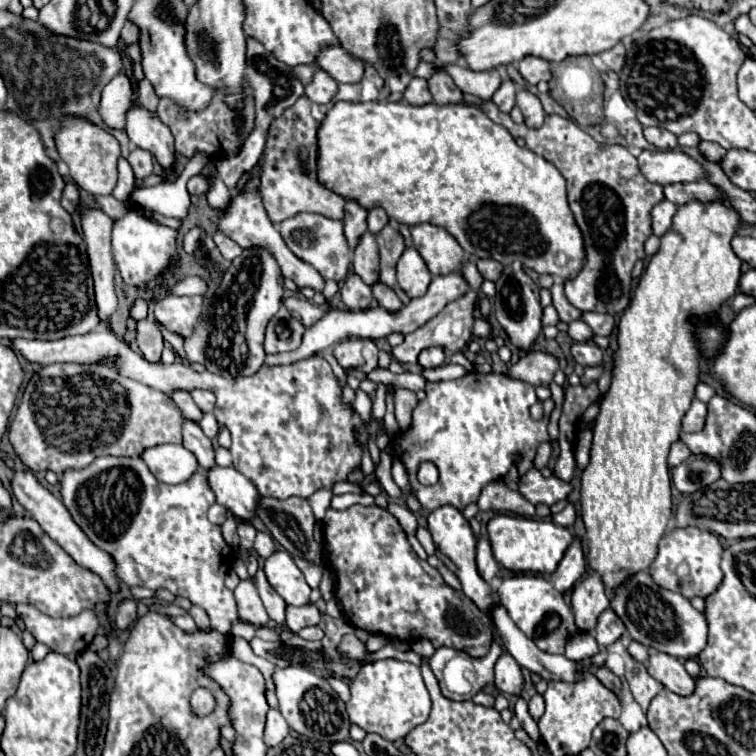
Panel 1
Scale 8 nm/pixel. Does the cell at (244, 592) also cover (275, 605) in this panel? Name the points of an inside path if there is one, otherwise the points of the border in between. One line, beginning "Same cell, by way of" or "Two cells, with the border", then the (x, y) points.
Two cells, with the border (252, 579), (254, 585), (258, 588), (260, 599), (262, 599), (271, 622)

